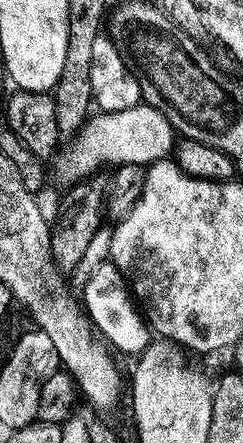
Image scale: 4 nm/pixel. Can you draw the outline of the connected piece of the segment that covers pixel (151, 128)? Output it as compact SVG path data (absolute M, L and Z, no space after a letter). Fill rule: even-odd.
M144 103L132 109L98 112L90 116L76 132L77 147L58 156L57 171L62 179L75 183L102 170L105 166L125 164L148 166L168 158L174 152L175 130L159 110Z

